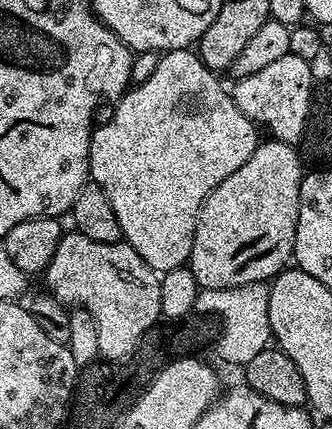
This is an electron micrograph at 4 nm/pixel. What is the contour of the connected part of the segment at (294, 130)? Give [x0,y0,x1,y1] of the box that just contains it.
[230,53,314,145]

